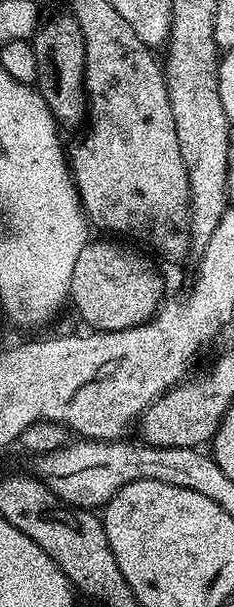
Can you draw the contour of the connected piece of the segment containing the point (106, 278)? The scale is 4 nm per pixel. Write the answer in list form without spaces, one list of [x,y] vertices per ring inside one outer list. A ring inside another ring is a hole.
[[[99,239],[103,240],[84,243],[73,266],[68,292],[70,303],[74,304],[86,327],[94,331],[116,332],[144,324],[158,312],[165,298],[162,276],[146,253],[133,249],[136,247],[117,240]]]

